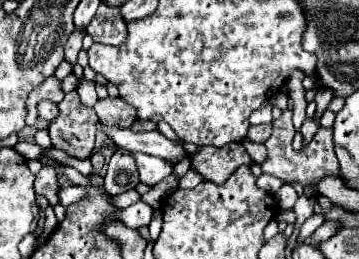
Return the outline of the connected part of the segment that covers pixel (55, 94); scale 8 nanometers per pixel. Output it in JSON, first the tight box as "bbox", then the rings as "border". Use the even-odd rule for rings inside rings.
{"bbox":[27,76,63,126],"border":[[[51,76],[47,78],[43,84],[39,84],[27,98],[27,126],[35,126],[37,122],[37,104],[41,100],[51,100],[55,104],[59,104],[63,100],[63,92],[61,92],[61,82]]]}

